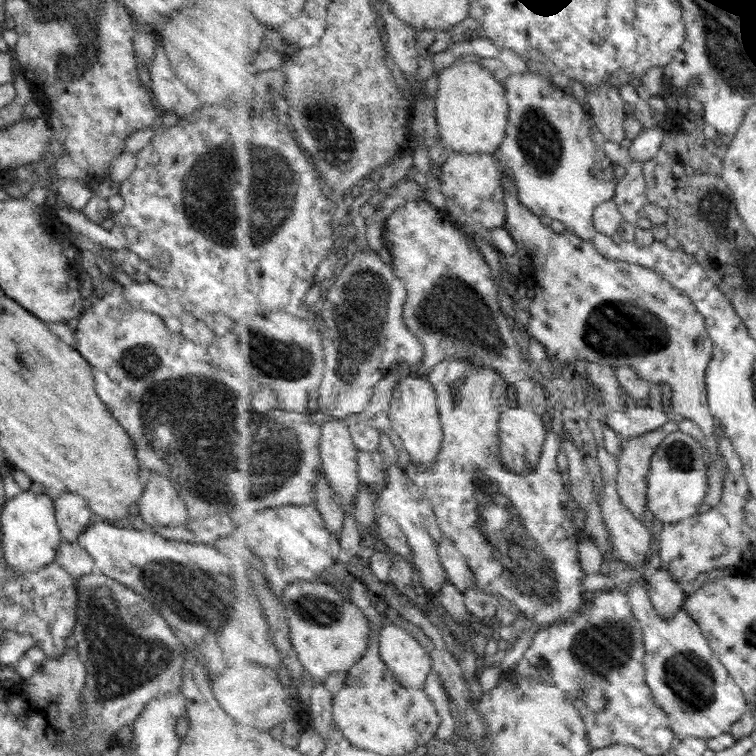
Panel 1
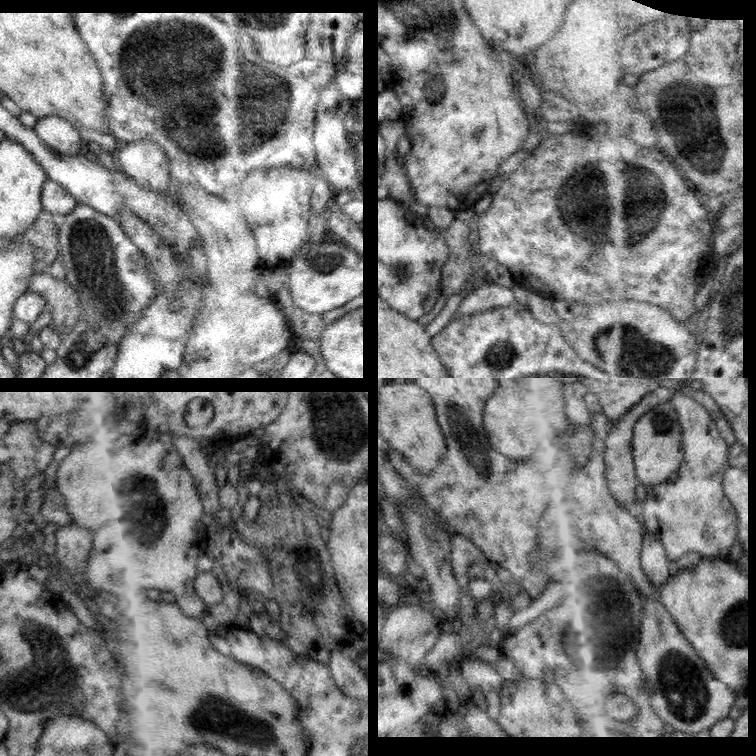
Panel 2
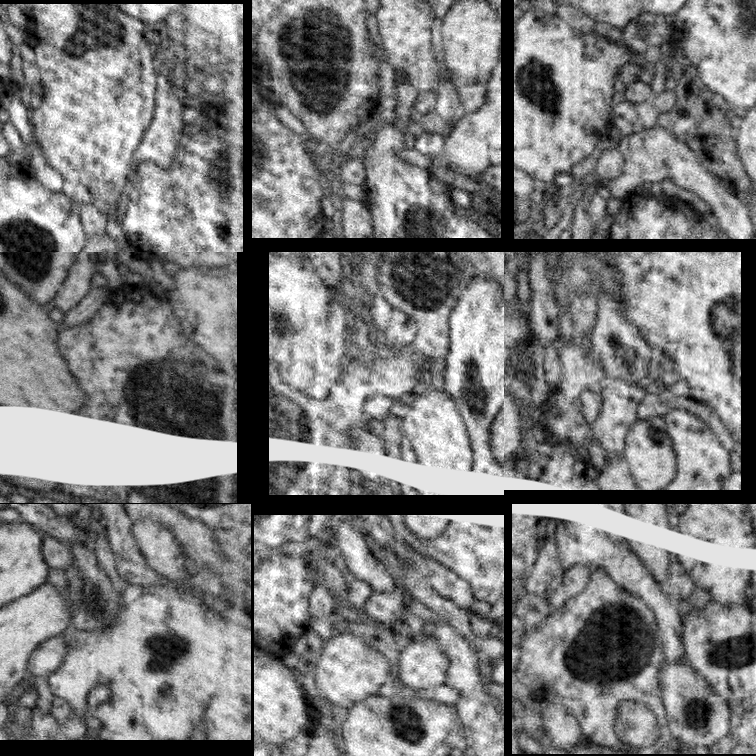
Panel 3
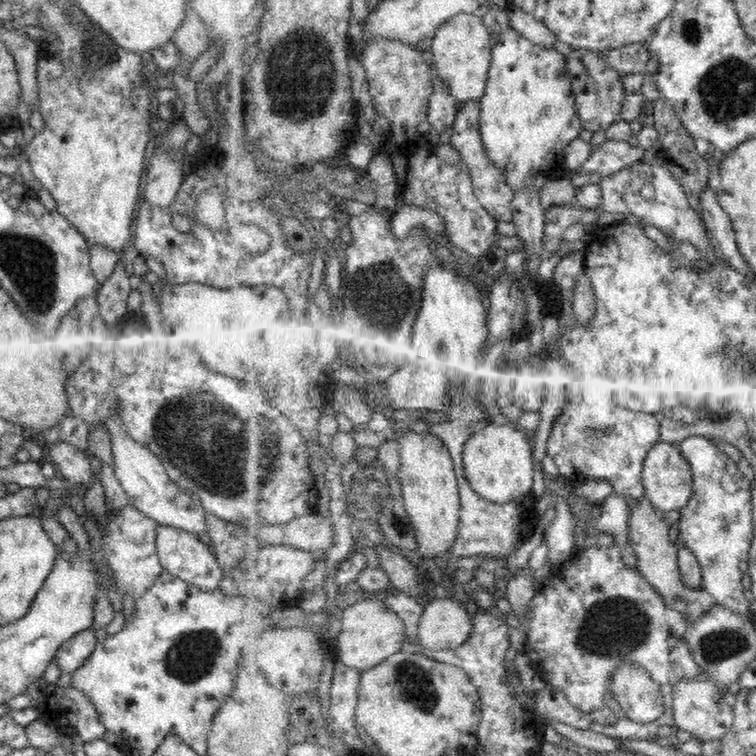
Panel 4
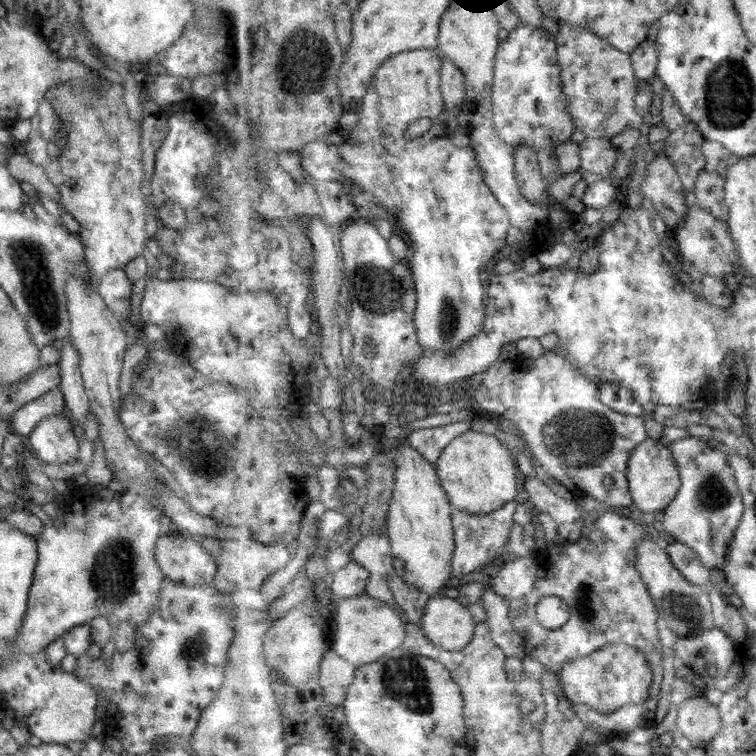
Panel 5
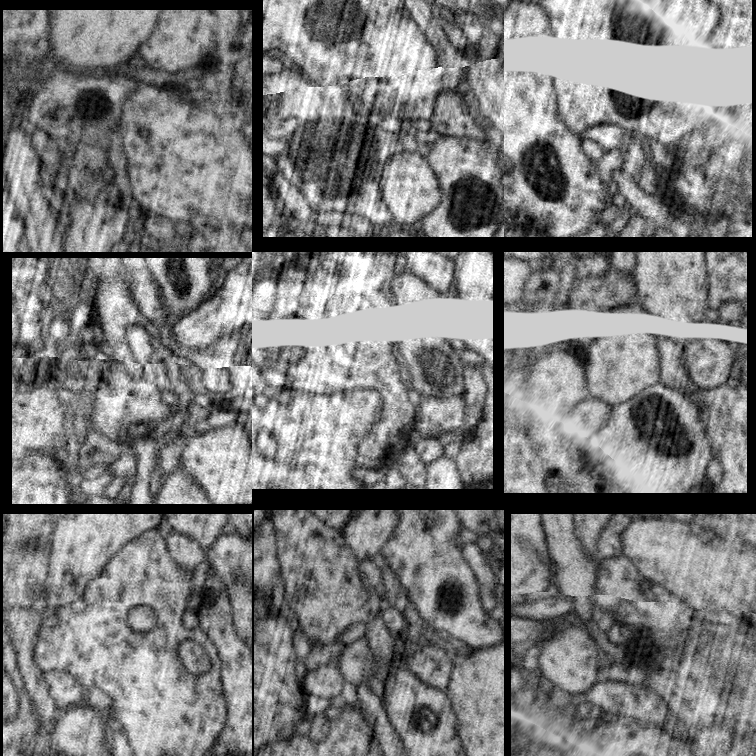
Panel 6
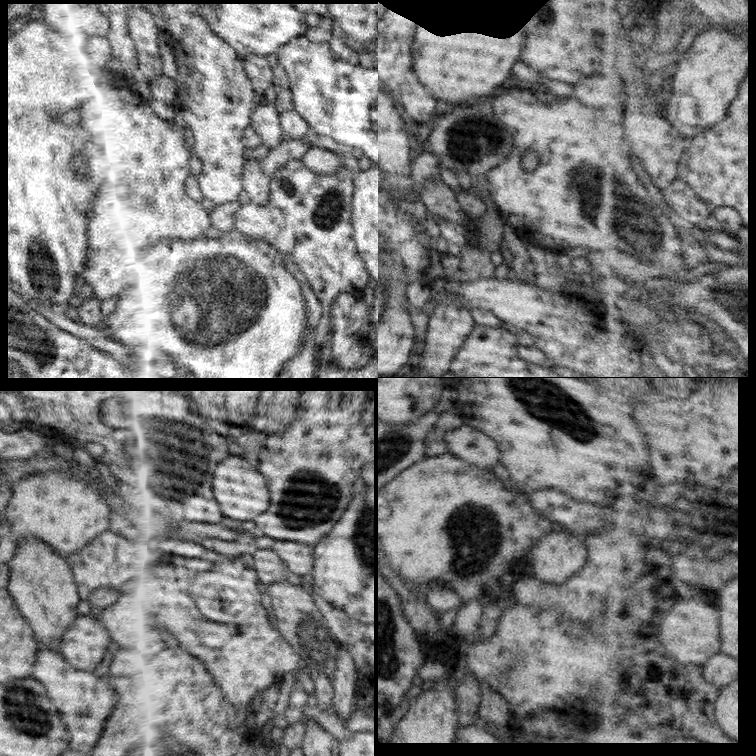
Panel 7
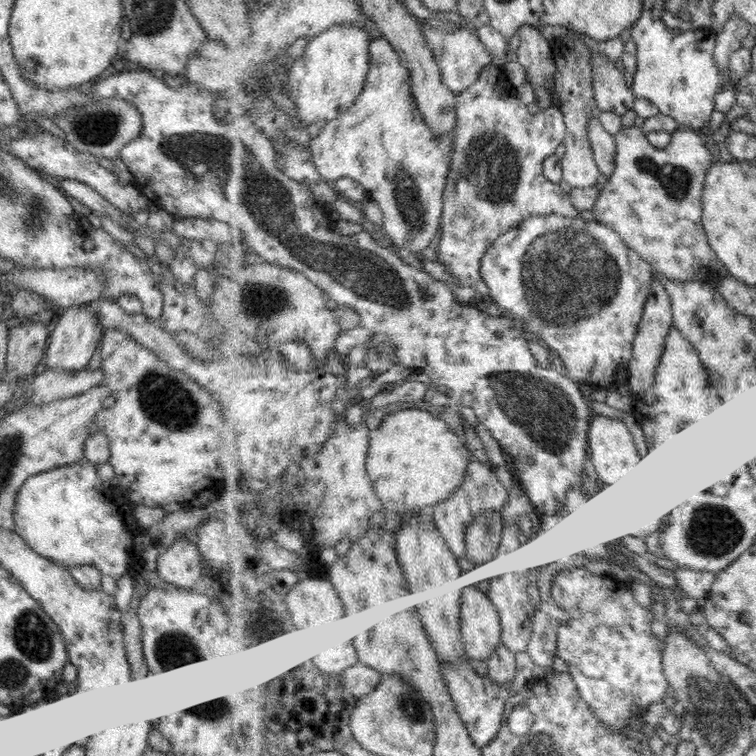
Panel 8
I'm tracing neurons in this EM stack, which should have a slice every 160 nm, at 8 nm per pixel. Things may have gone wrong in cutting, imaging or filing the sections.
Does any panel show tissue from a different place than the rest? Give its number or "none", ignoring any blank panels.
none

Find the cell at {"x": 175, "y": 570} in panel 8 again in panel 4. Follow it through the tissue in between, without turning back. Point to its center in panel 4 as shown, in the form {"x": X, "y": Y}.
{"x": 181, "y": 554}

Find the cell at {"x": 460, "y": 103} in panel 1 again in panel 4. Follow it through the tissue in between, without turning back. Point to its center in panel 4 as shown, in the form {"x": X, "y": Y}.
{"x": 463, "y": 48}

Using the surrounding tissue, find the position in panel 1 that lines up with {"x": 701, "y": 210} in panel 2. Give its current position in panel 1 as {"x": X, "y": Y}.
{"x": 320, "y": 200}

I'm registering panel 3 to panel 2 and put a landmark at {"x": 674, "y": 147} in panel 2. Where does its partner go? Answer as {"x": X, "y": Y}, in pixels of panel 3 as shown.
{"x": 299, "y": 99}

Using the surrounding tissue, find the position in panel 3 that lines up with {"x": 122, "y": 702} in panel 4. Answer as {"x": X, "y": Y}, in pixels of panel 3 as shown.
{"x": 111, "y": 696}

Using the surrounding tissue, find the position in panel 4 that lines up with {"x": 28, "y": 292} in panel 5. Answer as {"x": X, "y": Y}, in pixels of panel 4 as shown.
{"x": 20, "y": 292}

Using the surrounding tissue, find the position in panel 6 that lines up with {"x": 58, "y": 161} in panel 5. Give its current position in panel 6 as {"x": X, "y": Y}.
{"x": 39, "y": 149}

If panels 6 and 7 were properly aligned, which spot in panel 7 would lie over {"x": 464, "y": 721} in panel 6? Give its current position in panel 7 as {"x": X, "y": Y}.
{"x": 363, "y": 226}

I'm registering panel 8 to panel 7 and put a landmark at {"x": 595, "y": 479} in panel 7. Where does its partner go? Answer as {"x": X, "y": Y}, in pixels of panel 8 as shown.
{"x": 203, "y": 482}

